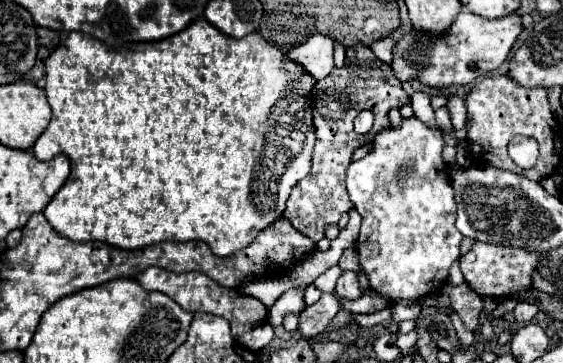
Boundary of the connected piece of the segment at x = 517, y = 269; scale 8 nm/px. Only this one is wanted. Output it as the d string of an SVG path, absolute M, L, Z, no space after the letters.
M477 241L473 249L461 257L461 271L469 283L469 287L489 297L509 297L515 291L523 291L531 287L531 271L541 263L543 255L533 255L525 249L511 249L501 245L485 245Z

